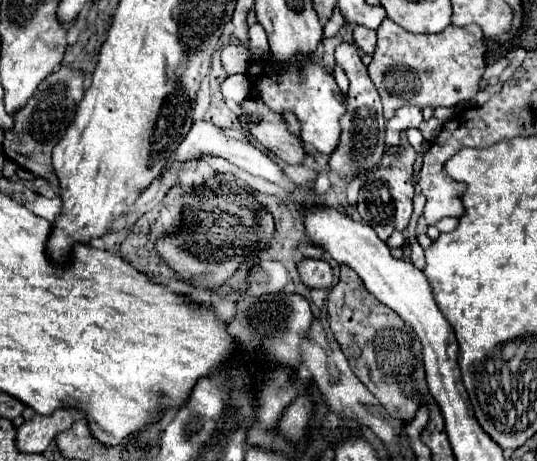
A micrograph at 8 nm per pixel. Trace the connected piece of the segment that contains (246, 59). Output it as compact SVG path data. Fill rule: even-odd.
M228 44L222 48L222 64L228 74L246 72L246 68L252 64L252 54L242 44Z

